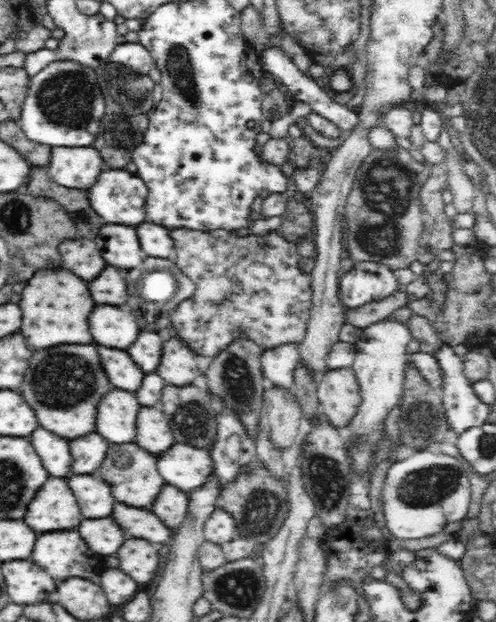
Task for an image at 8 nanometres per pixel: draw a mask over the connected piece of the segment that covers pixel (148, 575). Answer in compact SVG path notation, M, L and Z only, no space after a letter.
M131 538L123 544L119 552L121 570L125 570L138 583L151 582L159 570L161 556L159 552L141 538Z

